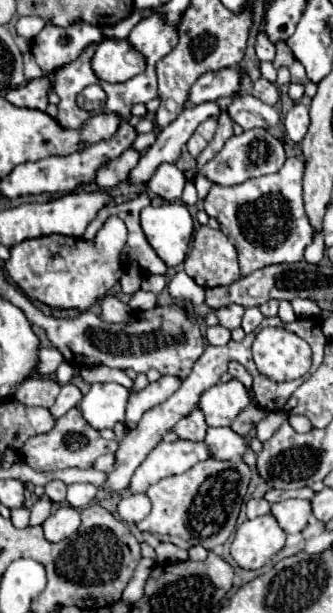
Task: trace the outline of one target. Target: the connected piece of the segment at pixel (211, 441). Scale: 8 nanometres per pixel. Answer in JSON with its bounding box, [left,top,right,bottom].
[204,428,246,460]

